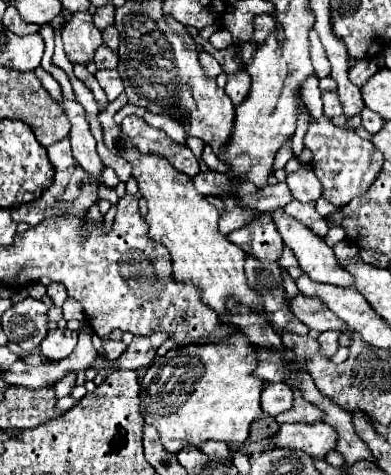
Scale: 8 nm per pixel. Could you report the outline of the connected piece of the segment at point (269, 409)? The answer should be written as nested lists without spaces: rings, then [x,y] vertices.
[[[265,383],[261,391],[261,409],[267,415],[279,415],[293,405],[293,393],[287,383]]]

